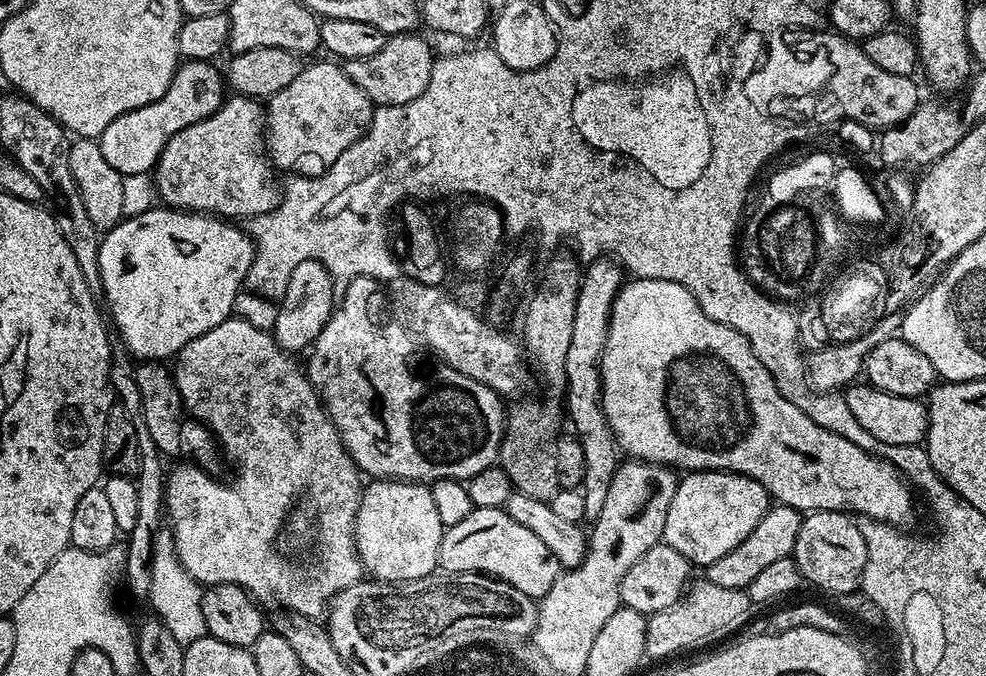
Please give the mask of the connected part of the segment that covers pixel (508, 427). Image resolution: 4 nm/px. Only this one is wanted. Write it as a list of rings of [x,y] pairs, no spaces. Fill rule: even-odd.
[[[527,400],[517,401],[509,407],[505,417],[503,441],[500,444],[498,464],[506,470],[515,491],[539,501],[550,502],[561,486],[558,478],[558,464],[554,457],[540,454],[544,442],[555,432],[562,412],[550,404],[532,404]]]

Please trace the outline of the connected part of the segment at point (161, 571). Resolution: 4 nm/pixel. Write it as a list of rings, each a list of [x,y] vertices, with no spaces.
[[[164,530],[157,535],[154,554],[152,555],[152,573],[150,574],[150,594],[148,600],[155,615],[178,638],[182,645],[188,645],[206,635],[206,618],[202,618],[202,594],[204,588],[182,566],[176,556],[176,547],[172,541],[171,531]]]

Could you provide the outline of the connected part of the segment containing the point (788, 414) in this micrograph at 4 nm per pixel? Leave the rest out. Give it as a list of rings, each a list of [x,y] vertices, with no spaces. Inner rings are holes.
[[[632,278],[625,283],[616,295],[610,314],[606,346],[604,353],[600,355],[600,377],[602,378],[602,406],[610,422],[610,430],[620,446],[621,453],[629,457],[645,460],[651,464],[663,464],[673,470],[737,472],[754,478],[754,482],[761,484],[775,503],[796,508],[801,514],[845,511],[857,517],[869,516],[871,520],[882,520],[894,528],[903,529],[908,526],[904,524],[910,523],[912,515],[916,512],[915,506],[912,505],[913,489],[891,462],[877,456],[874,452],[867,452],[854,446],[854,442],[830,430],[822,430],[818,422],[806,418],[806,414],[802,414],[802,410],[798,410],[798,406],[794,406],[794,402],[790,402],[778,390],[770,370],[766,370],[766,366],[762,366],[762,362],[758,362],[758,358],[752,353],[750,342],[742,334],[738,334],[738,330],[722,322],[714,322],[714,318],[710,318],[704,313],[702,306],[698,306],[694,294],[690,294],[690,290],[686,290],[686,286],[678,282]]]

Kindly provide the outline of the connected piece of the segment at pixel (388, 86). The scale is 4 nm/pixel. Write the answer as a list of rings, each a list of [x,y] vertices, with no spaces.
[[[400,32],[397,36],[387,37],[378,50],[378,54],[370,54],[370,58],[354,58],[343,61],[345,74],[372,100],[373,105],[402,106],[421,96],[430,82],[434,53],[426,41],[416,32]]]

